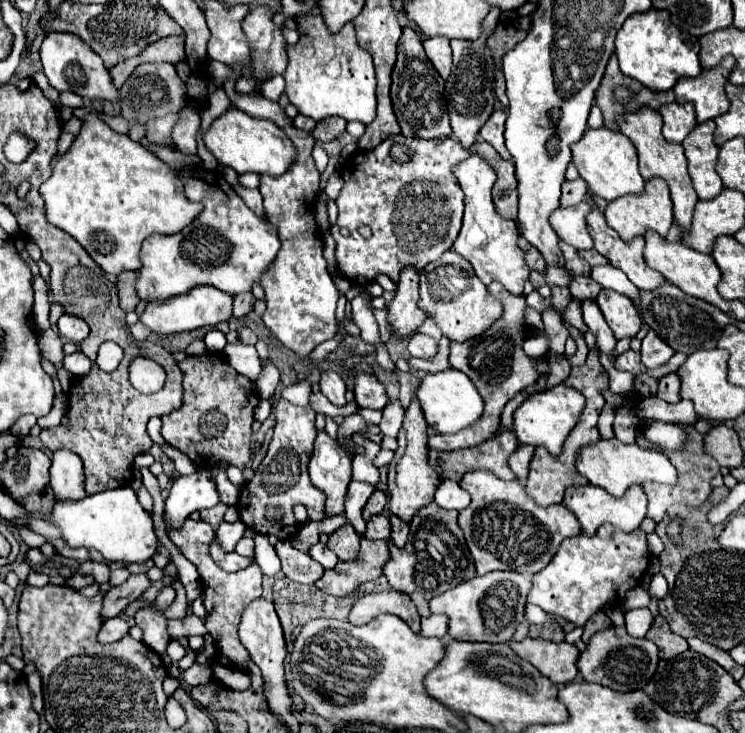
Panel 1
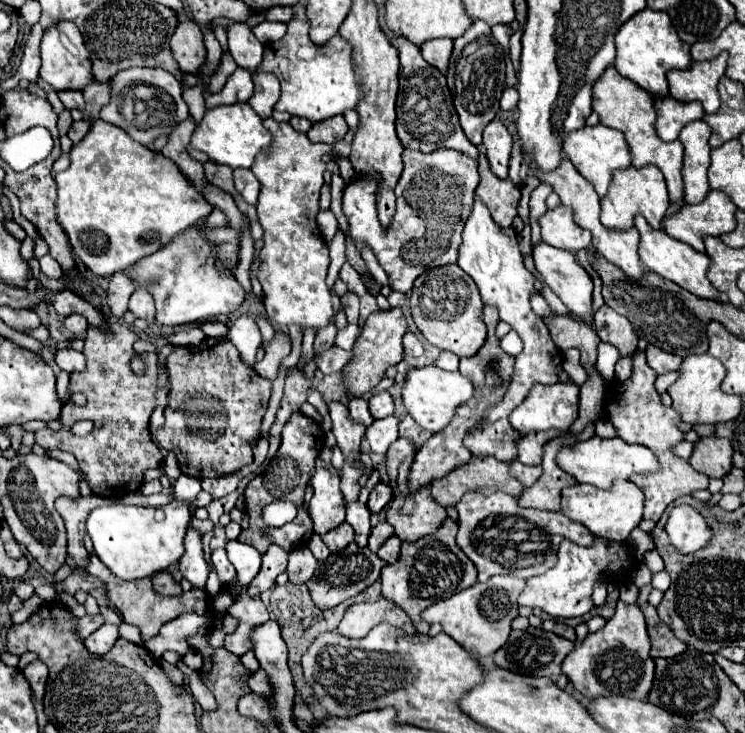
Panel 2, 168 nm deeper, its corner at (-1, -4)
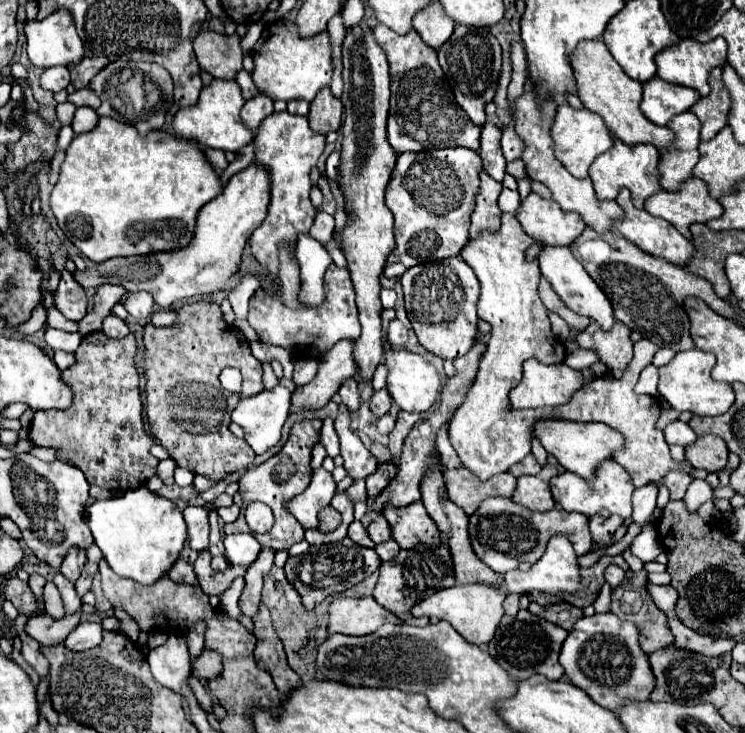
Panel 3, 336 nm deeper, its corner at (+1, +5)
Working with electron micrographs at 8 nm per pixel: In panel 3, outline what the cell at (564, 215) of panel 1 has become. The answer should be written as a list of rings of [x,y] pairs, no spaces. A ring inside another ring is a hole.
[[[535,192],[521,202],[517,220],[531,238],[551,246],[569,246],[585,230],[579,214],[563,212],[555,200],[543,200]]]

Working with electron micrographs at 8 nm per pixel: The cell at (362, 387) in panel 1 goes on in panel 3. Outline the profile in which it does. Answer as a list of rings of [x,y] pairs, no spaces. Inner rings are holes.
[[[383,388],[383,390],[377,390],[373,396],[371,396],[371,412],[375,416],[383,416],[389,412],[389,406],[391,406],[391,396],[389,392]]]

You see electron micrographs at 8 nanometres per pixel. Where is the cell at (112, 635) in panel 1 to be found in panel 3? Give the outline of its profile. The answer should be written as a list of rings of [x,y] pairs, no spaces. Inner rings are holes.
[[[81,622],[65,640],[69,650],[89,650],[99,646],[103,640],[103,626],[99,622]]]

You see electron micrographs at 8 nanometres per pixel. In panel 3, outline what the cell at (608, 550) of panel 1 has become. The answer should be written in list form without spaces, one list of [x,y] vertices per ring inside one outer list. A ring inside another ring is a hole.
[[[555,534],[549,544],[545,554],[541,556],[539,562],[535,562],[527,572],[521,570],[511,570],[505,572],[505,584],[507,590],[513,594],[529,594],[533,590],[547,592],[547,594],[575,594],[581,586],[581,572],[579,572],[579,556],[573,550],[571,540],[565,534]]]

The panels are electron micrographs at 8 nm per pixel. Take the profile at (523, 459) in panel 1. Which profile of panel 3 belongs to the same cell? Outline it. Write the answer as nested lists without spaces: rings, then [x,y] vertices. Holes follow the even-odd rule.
[[[533,454],[525,456],[519,464],[515,464],[515,466],[509,468],[509,472],[511,472],[515,478],[519,478],[519,476],[527,476],[527,474],[537,474],[539,470],[541,470],[541,466],[537,464],[537,460],[535,460]]]

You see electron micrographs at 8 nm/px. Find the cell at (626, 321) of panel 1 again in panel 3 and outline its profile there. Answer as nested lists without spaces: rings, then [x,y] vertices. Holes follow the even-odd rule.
[[[591,322],[587,330],[583,330],[577,336],[577,342],[581,348],[589,348],[599,352],[601,362],[607,364],[609,372],[619,378],[621,372],[627,368],[627,362],[633,358],[633,342],[631,342],[631,330],[623,324],[617,322],[613,324],[611,330],[603,330],[597,322]]]

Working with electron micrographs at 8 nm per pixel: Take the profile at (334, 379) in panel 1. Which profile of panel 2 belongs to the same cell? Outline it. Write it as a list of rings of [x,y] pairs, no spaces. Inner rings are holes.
[[[331,403],[329,415],[333,421],[331,431],[337,437],[337,445],[343,453],[343,457],[347,461],[351,461],[363,475],[371,475],[371,469],[367,469],[359,457],[359,443],[365,435],[365,425],[353,423],[353,419],[349,417],[349,409],[343,403]]]

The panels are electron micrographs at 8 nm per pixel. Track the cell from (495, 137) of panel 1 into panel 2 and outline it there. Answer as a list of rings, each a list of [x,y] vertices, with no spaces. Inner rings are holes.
[[[491,121],[483,131],[483,145],[493,175],[507,179],[509,155],[511,155],[511,133],[499,121]]]

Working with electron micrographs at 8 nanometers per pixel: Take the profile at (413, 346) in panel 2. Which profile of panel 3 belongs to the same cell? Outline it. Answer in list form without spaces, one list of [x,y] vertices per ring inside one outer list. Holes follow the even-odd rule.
[[[395,318],[391,324],[389,324],[389,334],[387,334],[387,340],[391,342],[393,348],[403,348],[409,340],[409,332],[407,328]]]

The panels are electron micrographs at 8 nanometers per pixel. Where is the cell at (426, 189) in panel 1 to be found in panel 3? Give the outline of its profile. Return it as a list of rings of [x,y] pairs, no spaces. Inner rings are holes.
[[[433,148],[399,154],[387,198],[387,206],[395,216],[395,250],[387,256],[387,266],[403,264],[411,268],[421,262],[457,256],[465,248],[482,167],[479,154],[467,148]]]

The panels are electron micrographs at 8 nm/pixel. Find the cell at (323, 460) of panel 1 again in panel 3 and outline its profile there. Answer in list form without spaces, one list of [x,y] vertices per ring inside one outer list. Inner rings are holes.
[[[325,468],[313,470],[311,484],[309,488],[295,496],[291,502],[287,502],[287,508],[291,508],[291,514],[301,522],[301,526],[307,528],[317,528],[319,526],[319,512],[331,504],[331,498],[337,490],[337,484]]]

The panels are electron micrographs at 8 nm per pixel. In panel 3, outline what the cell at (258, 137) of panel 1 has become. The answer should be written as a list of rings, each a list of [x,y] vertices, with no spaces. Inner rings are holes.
[[[213,80],[209,86],[203,86],[199,100],[193,108],[179,110],[173,118],[173,132],[183,140],[195,140],[201,148],[219,148],[223,152],[237,152],[243,146],[251,144],[255,134],[241,120],[241,108],[245,98],[235,80]]]

